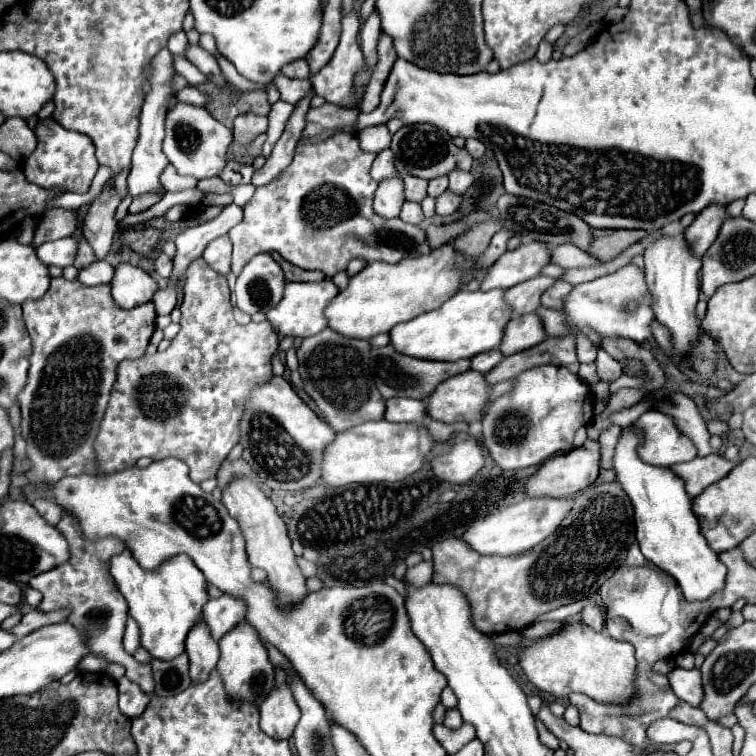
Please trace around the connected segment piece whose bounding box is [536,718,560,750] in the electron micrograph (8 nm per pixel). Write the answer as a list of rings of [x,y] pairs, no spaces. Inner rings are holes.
[[[536,718],[536,728],[538,728],[538,734],[540,734],[540,742],[544,744],[544,746],[548,746],[548,748],[552,748],[552,750],[556,750],[558,746],[560,746],[560,740]]]

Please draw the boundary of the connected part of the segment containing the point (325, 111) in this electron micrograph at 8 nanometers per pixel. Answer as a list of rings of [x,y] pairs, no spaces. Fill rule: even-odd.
[[[324,104],[320,108],[310,108],[306,114],[306,126],[304,126],[304,136],[316,136],[328,128],[344,128],[344,132],[354,132],[350,130],[352,122],[356,122],[358,110],[346,110],[336,104]],[[350,122],[348,126],[342,126]]]

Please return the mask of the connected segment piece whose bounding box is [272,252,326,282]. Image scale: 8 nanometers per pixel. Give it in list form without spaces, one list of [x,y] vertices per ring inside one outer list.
[[[272,252],[272,256],[282,266],[284,274],[286,274],[286,280],[290,280],[290,282],[320,282],[320,280],[326,278],[324,272],[310,272],[310,270],[302,270],[298,266],[292,266],[290,262],[282,260],[282,256],[276,254],[276,252]]]

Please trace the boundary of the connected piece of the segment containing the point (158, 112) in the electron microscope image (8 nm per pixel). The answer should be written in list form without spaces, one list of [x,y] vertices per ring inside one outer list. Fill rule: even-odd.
[[[162,48],[154,60],[154,72],[152,72],[152,90],[144,100],[142,112],[140,112],[140,136],[138,136],[138,144],[136,150],[132,154],[132,168],[130,168],[130,176],[128,176],[128,190],[132,194],[132,198],[140,196],[140,194],[148,194],[148,192],[162,192],[162,184],[160,184],[160,174],[164,172],[164,168],[170,164],[166,154],[162,152],[162,140],[164,140],[164,118],[166,118],[166,104],[168,98],[174,94],[172,88],[168,86],[168,82],[172,80],[172,76],[176,74],[172,68],[172,54],[168,48]]]

